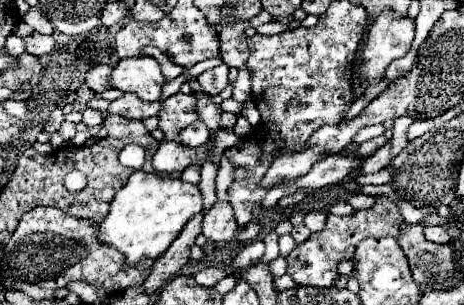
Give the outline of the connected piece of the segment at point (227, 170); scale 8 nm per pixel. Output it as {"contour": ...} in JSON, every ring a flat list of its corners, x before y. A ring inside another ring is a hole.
{"contour":[[226,150,221,155,220,166,217,173,217,198,219,200,229,200,227,196,227,188,233,182,233,164,225,156]]}

